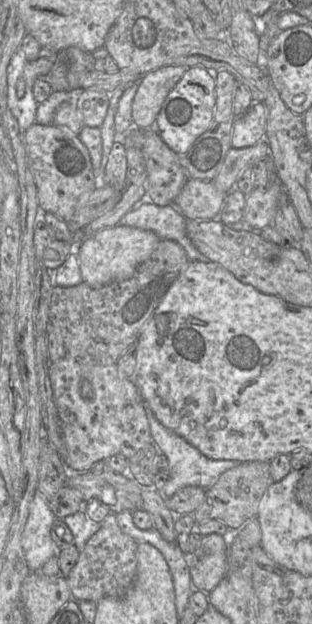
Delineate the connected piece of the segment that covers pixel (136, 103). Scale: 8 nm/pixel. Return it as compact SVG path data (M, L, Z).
M165 66L145 74L140 79L132 103L134 127L154 127L155 120L169 92L180 81L186 66Z

